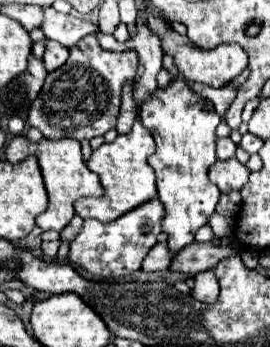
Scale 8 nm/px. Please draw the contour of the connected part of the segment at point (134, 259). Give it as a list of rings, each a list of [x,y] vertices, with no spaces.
[[[153,199],[111,223],[87,219],[83,223],[81,233],[69,245],[67,259],[73,265],[99,277],[121,277],[121,275],[135,273],[137,269],[141,269],[143,257],[157,243],[157,235],[161,233],[161,217],[163,217],[163,205],[157,199]]]

